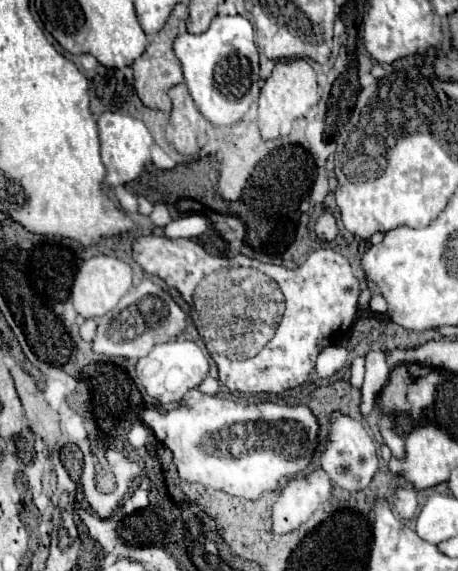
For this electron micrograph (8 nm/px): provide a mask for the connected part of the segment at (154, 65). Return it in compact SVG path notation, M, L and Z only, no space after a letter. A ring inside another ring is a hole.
M169 24L163 26L149 42L147 50L141 54L141 58L137 58L133 62L133 76L135 76L135 90L141 98L141 102L147 106L147 108L155 108L155 110L161 110L161 112L169 112L171 110L171 100L167 96L169 88L175 86L175 84L181 84L183 82L183 72L181 72L181 62L177 60L177 56L173 54L173 40L177 36L177 30L171 28Z

